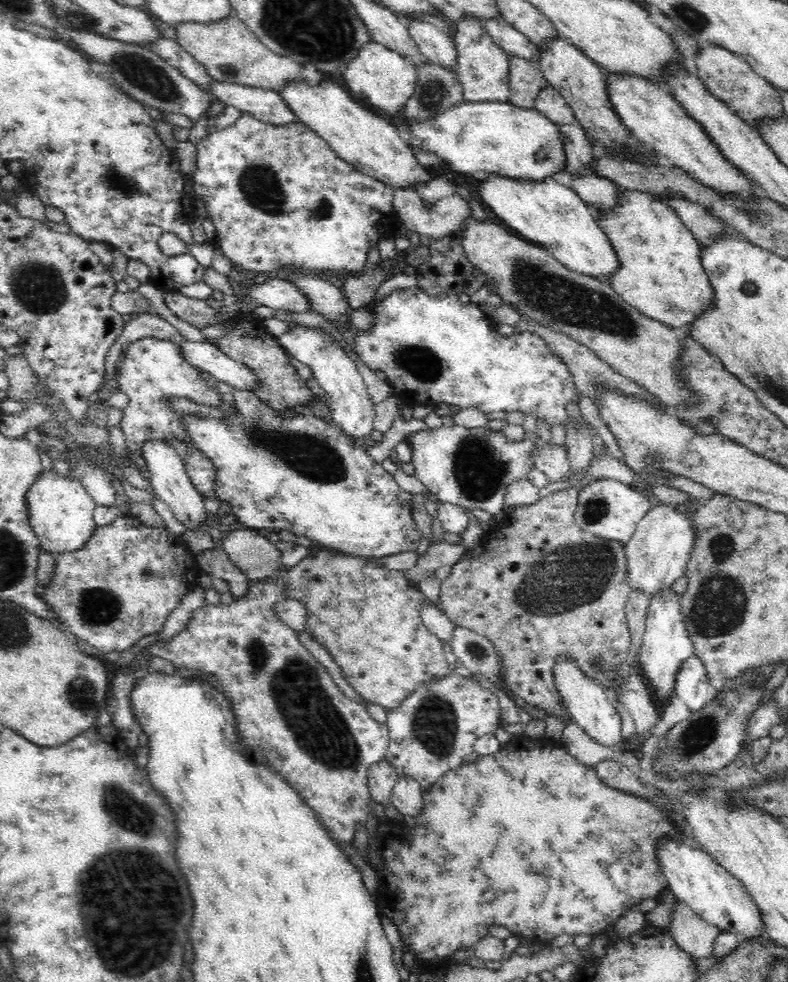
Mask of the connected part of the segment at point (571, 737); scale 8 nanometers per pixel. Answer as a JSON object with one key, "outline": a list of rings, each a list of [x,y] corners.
{"outline":[[[570,721],[558,740],[564,749],[568,750],[574,759],[586,766],[594,767],[602,760],[612,760],[627,766],[635,774],[640,771],[638,758],[634,752],[620,747],[602,746],[598,741],[590,738],[576,721]]]}

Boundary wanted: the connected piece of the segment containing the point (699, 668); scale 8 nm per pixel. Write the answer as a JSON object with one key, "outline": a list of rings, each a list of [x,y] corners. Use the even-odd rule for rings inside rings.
{"outline":[[[696,655],[680,665],[674,695],[683,700],[690,711],[698,712],[712,699],[708,671]]]}

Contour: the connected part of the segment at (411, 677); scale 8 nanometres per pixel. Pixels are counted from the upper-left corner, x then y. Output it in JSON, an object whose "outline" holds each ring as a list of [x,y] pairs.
{"outline":[[[322,550],[316,554],[316,557],[306,558],[293,567],[290,571],[286,571],[282,568],[274,577],[277,578],[277,582],[281,582],[286,589],[287,598],[299,600],[300,603],[304,603],[307,609],[307,630],[314,636],[322,646],[325,646],[326,650],[331,654],[333,660],[340,666],[343,671],[343,676],[350,683],[352,687],[360,694],[366,701],[370,703],[380,704],[385,709],[396,708],[401,705],[401,702],[418,686],[428,686],[432,682],[440,682],[444,676],[448,675],[448,660],[442,651],[442,642],[436,635],[432,634],[426,625],[422,623],[420,617],[420,608],[424,608],[426,604],[433,605],[428,600],[422,591],[414,583],[410,583],[407,577],[404,577],[404,572],[400,570],[388,570],[379,564],[376,559],[369,559],[358,556],[348,556],[343,553],[334,552],[331,550]]]}

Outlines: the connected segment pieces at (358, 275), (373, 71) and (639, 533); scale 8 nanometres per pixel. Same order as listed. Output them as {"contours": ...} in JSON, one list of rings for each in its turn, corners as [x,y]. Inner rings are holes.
{"contours":[[[[371,264],[359,271],[342,271],[341,291],[348,299],[351,310],[369,305],[376,294],[380,284],[392,276],[394,266],[384,266],[384,264]]],[[[374,41],[363,44],[343,74],[345,88],[352,93],[352,97],[366,98],[370,108],[377,108],[378,112],[385,112],[392,117],[400,114],[406,106],[406,102],[416,89],[418,79],[416,66],[406,55]]],[[[664,503],[650,507],[637,524],[632,539],[625,545],[631,588],[644,592],[648,598],[672,588],[676,580],[685,576],[696,540],[694,521],[678,511],[674,505]]]]}

